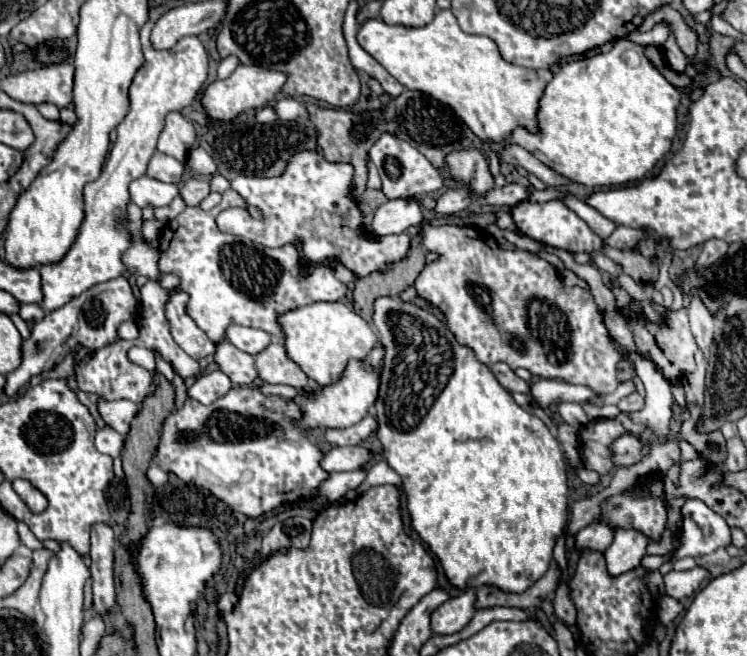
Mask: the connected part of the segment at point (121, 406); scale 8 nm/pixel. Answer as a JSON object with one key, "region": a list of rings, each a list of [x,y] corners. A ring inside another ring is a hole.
{"region":[[[100,399],[98,409],[100,409],[100,415],[104,417],[104,421],[112,429],[116,429],[120,435],[128,435],[132,419],[140,413],[140,405],[126,401],[126,399],[120,399],[120,401],[102,401]]]}

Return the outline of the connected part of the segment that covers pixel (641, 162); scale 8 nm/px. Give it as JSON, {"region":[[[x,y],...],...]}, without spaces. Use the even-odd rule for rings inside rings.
{"region":[[[620,39],[608,53],[598,53],[594,57],[584,57],[562,65],[562,69],[546,85],[544,97],[540,99],[540,133],[516,129],[510,141],[516,141],[544,165],[550,165],[554,171],[572,179],[574,183],[588,187],[618,187],[644,179],[670,151],[678,129],[678,105],[678,89],[672,87],[648,61],[644,49],[632,41]]]}

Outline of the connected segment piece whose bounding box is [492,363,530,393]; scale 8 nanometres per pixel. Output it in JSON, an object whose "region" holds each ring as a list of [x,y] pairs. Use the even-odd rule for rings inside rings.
{"region":[[[494,363],[492,365],[492,373],[496,375],[496,379],[512,393],[530,393],[530,383],[526,383],[524,379],[520,379],[506,363]]]}

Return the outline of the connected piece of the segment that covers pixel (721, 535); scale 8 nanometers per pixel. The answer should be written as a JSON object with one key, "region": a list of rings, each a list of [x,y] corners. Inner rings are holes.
{"region":[[[686,501],[682,505],[682,529],[678,539],[680,545],[672,549],[672,559],[660,567],[662,575],[672,571],[674,561],[682,557],[702,557],[720,547],[728,547],[730,527],[702,501]]]}

